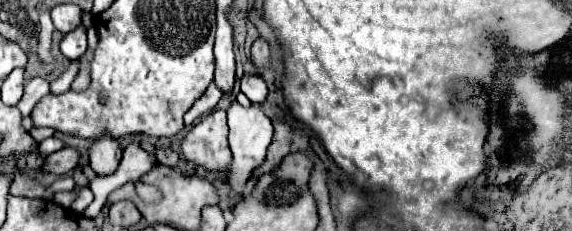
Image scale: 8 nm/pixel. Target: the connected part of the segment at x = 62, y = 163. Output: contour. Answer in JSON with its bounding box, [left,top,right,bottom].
[43,146,79,174]

